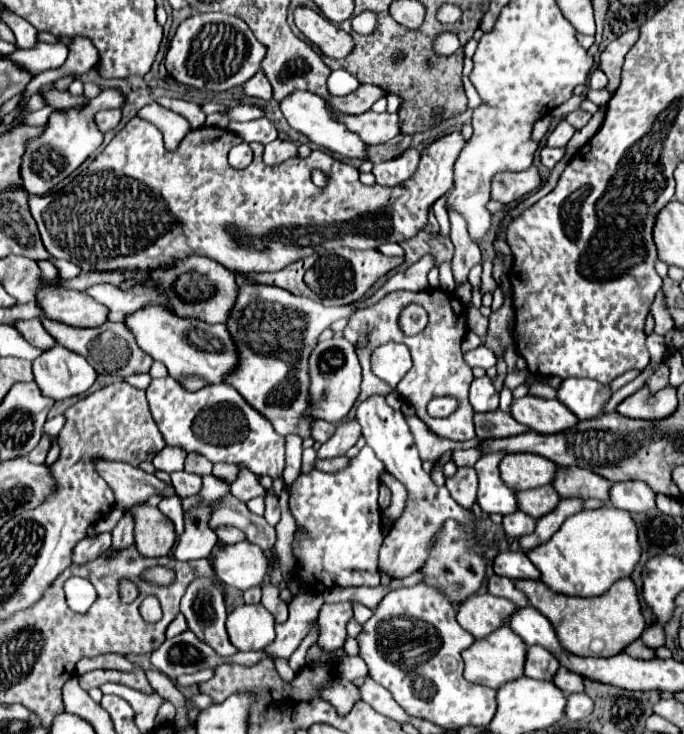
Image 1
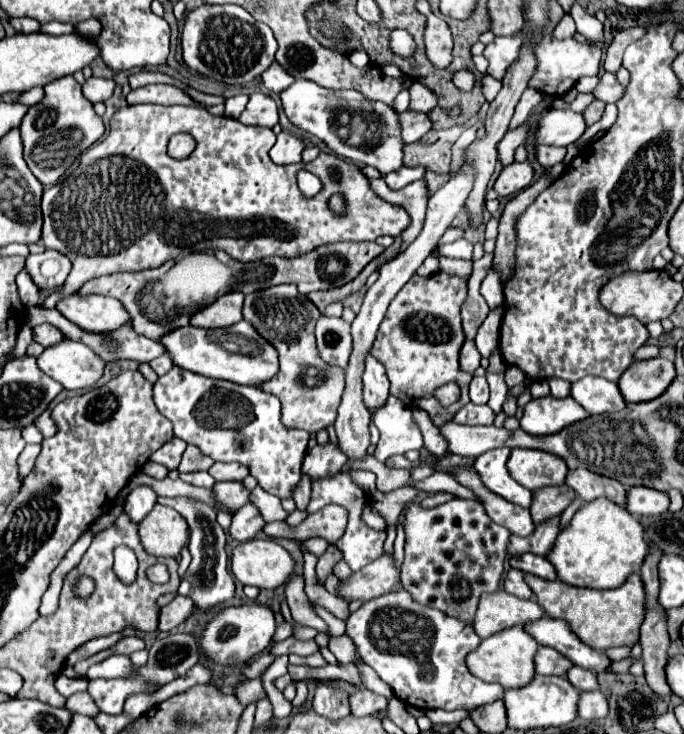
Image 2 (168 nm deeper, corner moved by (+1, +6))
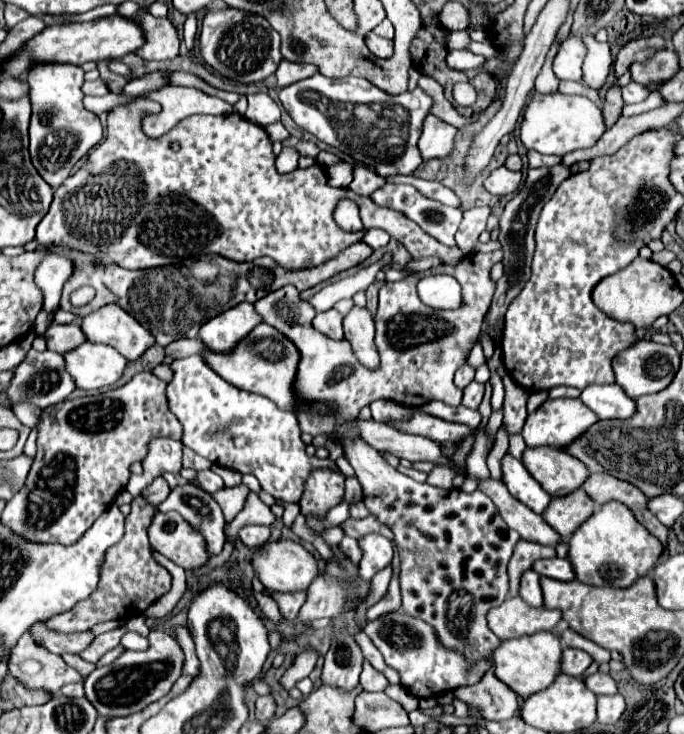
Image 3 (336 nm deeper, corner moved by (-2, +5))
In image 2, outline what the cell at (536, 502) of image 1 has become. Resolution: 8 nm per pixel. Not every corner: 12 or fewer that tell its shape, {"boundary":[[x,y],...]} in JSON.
{"boundary":[[566,484],[536,490],[534,524],[560,516],[576,498]]}

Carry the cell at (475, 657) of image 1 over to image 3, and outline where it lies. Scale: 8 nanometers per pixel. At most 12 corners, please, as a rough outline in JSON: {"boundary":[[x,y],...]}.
{"boundary":[[533,633],[501,641],[499,681],[519,697],[549,687],[559,673],[561,639]]}

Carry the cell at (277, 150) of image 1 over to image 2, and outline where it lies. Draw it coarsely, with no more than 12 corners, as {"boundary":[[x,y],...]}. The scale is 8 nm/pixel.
{"boundary":[[280,132],[270,150],[276,164],[298,164],[302,140]]}

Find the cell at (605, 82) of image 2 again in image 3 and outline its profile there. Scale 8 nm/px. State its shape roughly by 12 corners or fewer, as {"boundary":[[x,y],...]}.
{"boundary":[[629,83],[623,91],[625,103],[641,103],[649,95],[647,87]]}

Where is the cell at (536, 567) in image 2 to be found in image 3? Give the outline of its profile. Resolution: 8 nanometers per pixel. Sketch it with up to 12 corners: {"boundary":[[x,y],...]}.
{"boundary":[[559,557],[535,561],[531,569],[557,581],[575,579],[571,563]]}

